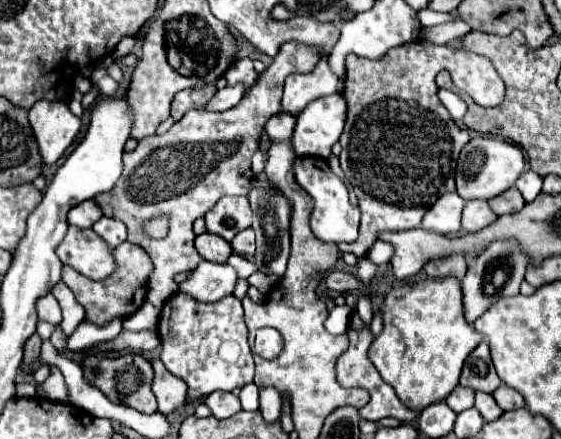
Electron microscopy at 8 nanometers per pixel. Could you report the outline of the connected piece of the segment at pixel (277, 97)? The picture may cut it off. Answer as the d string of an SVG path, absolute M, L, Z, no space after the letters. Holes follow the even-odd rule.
M287 41L285 45L281 45L273 63L259 75L253 89L233 109L221 111L221 113L189 111L165 135L149 135L139 141L135 151L123 153L125 169L123 169L117 185L109 193L99 193L93 201L97 203L97 207L101 207L105 217L123 221L127 225L127 233L129 233L127 241L141 245L145 249L145 253L151 257L153 273L149 277L147 301L153 307L161 309L163 303L173 293L179 291L179 285L173 281L173 275L177 275L181 271L189 273L203 261L203 257L193 247L193 221L197 217L203 217L207 213L207 209L213 207L223 195L247 195L249 183L251 183L251 157L259 147L259 137L261 137L265 123L269 121L269 117L273 117L275 113L281 111L281 95L283 95L285 77L293 75L293 73L311 73L315 69L319 57L321 57L321 49L309 49L309 45L301 45L297 41L295 43ZM159 215L169 215L169 223L171 223L169 233L163 239L149 239L143 233L143 221L151 219L151 217L159 217Z

